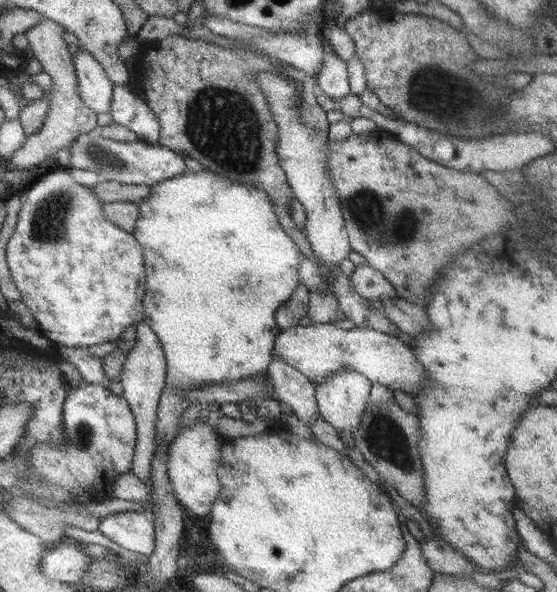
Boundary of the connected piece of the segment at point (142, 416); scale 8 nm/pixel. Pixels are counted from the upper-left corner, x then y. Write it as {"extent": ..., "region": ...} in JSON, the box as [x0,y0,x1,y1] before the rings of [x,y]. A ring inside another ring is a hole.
{"extent":[119,321,165,494],"region":[[[141,321],[135,326],[134,348],[125,356],[124,365],[122,365],[122,371],[119,376],[119,382],[122,384],[123,389],[122,398],[128,404],[136,425],[135,449],[130,473],[147,486],[149,494],[151,493],[149,476],[150,470],[152,470],[152,458],[154,458],[155,453],[156,407],[165,384],[164,356],[158,338]]]}

